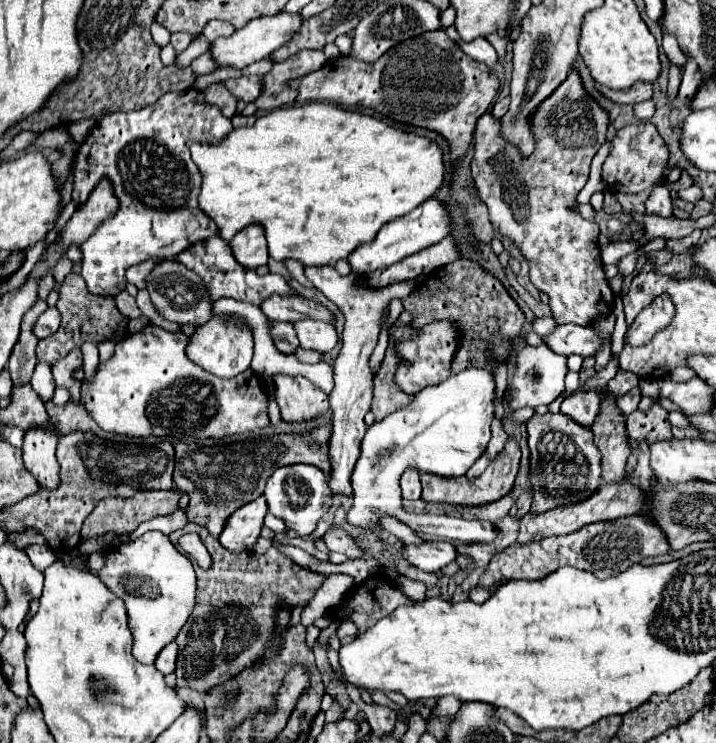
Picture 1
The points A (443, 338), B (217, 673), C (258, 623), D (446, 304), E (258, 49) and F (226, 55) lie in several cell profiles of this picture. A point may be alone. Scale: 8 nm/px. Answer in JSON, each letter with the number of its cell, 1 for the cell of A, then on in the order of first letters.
{"A":1,"B":2,"C":2,"D":3,"E":4,"F":4}

